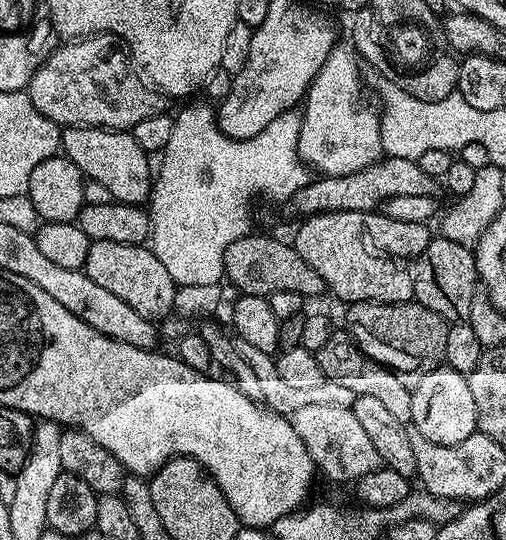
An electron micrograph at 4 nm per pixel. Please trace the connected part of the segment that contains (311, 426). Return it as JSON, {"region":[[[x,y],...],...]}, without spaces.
{"region":[[[302,405],[297,411],[292,412],[290,418],[294,425],[294,433],[302,437],[302,445],[306,445],[319,474],[321,471],[322,474],[329,475],[334,482],[351,484],[382,466],[378,449],[374,449],[374,441],[370,441],[366,429],[362,429],[351,407]]]}

